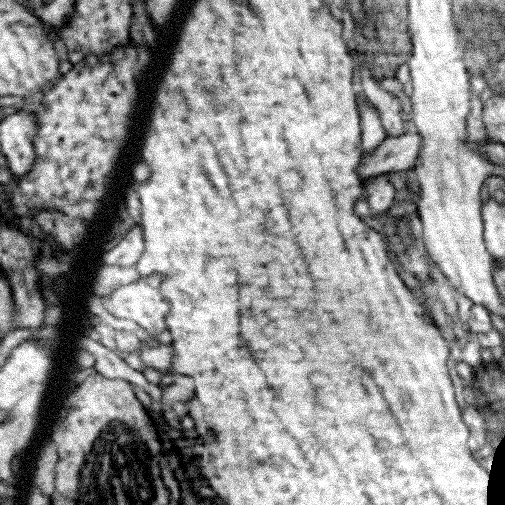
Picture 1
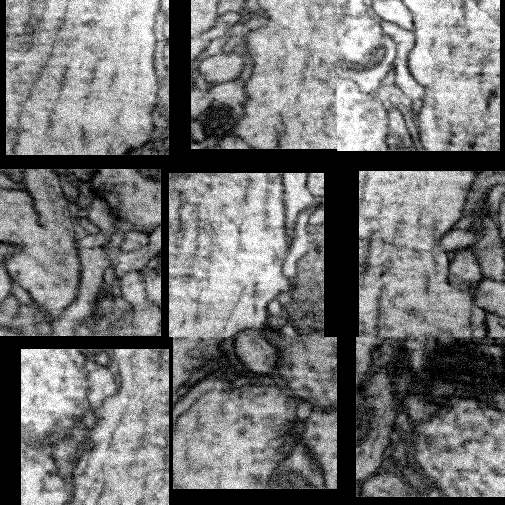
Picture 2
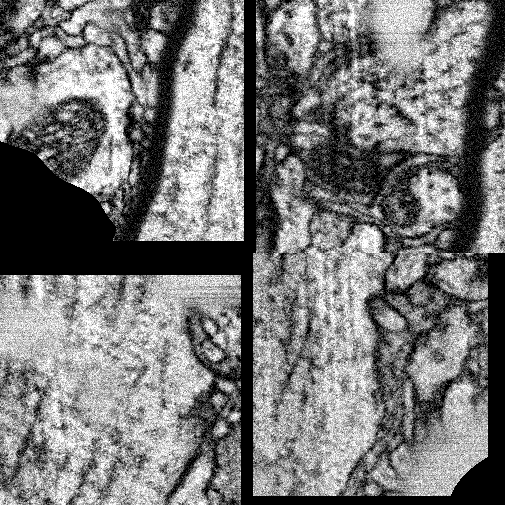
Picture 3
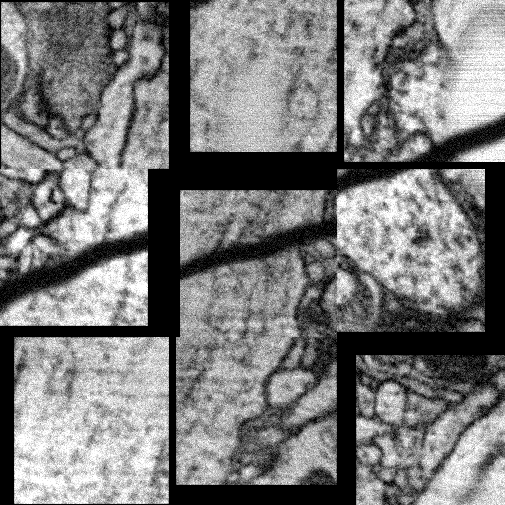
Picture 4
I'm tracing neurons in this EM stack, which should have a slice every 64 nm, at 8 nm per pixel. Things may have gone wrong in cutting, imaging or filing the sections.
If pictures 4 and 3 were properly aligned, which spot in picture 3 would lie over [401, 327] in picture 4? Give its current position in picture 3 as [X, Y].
[351, 173]

